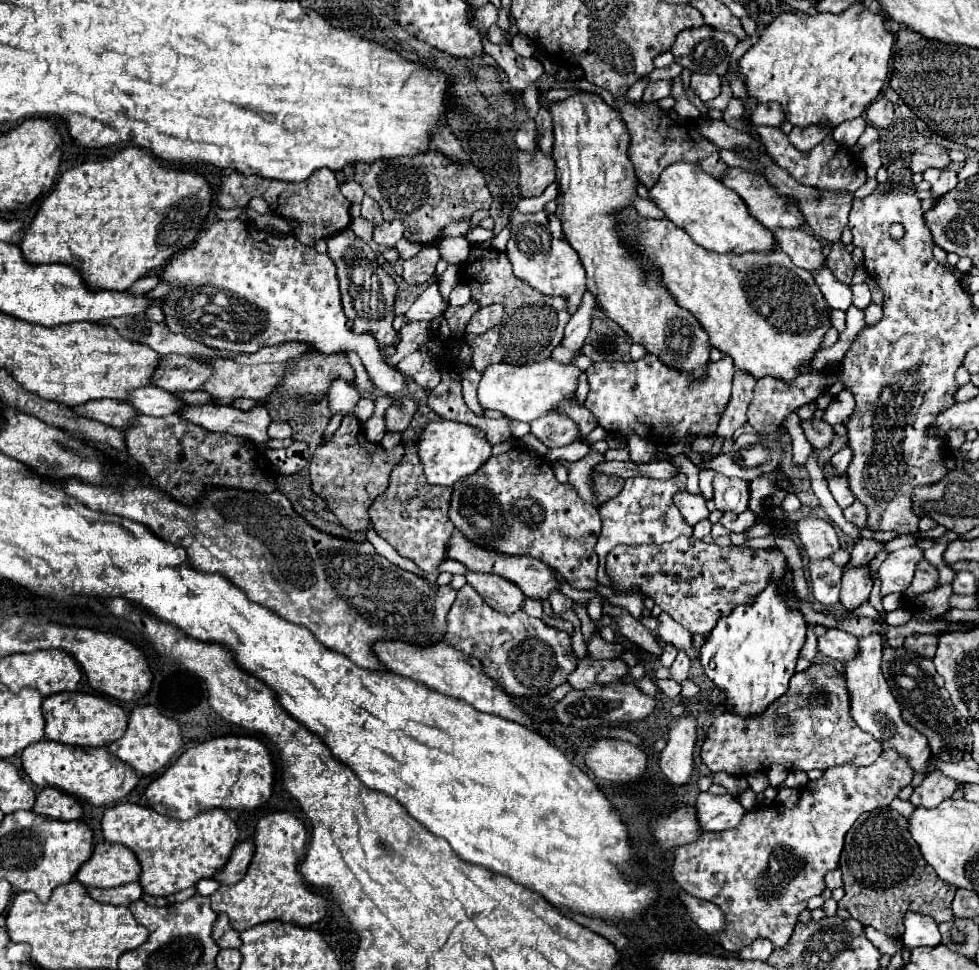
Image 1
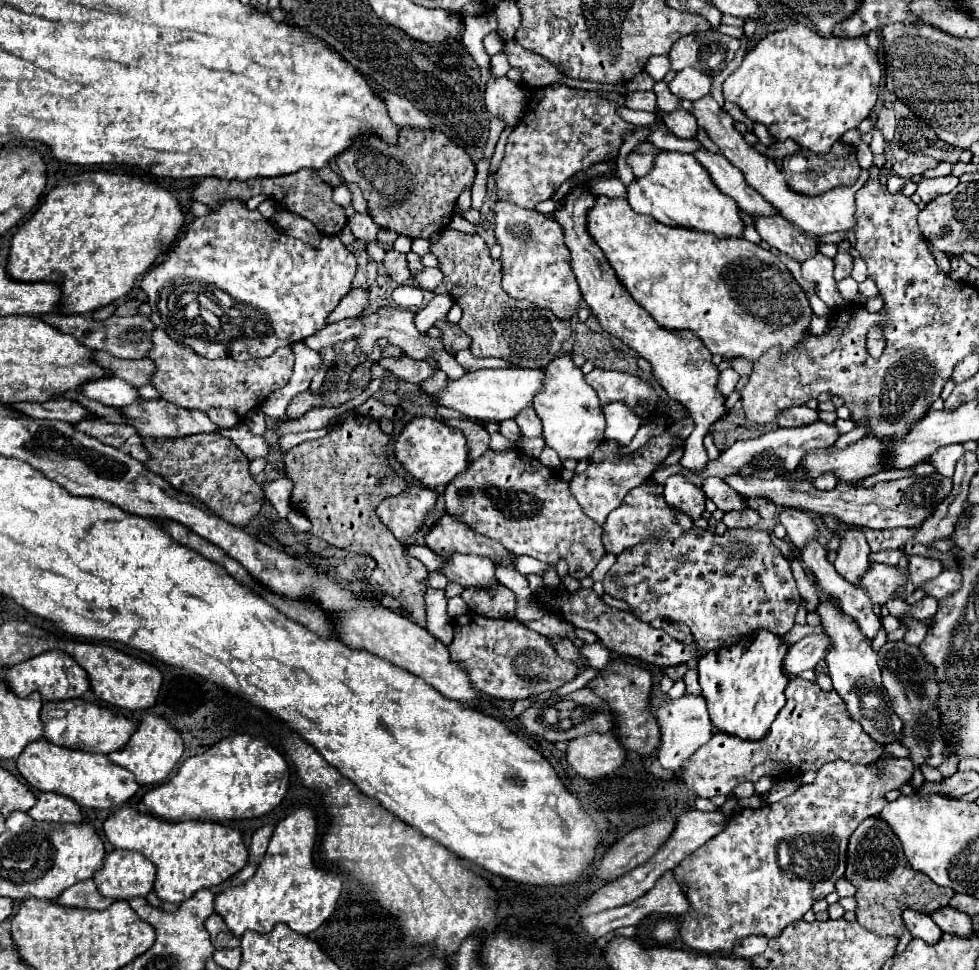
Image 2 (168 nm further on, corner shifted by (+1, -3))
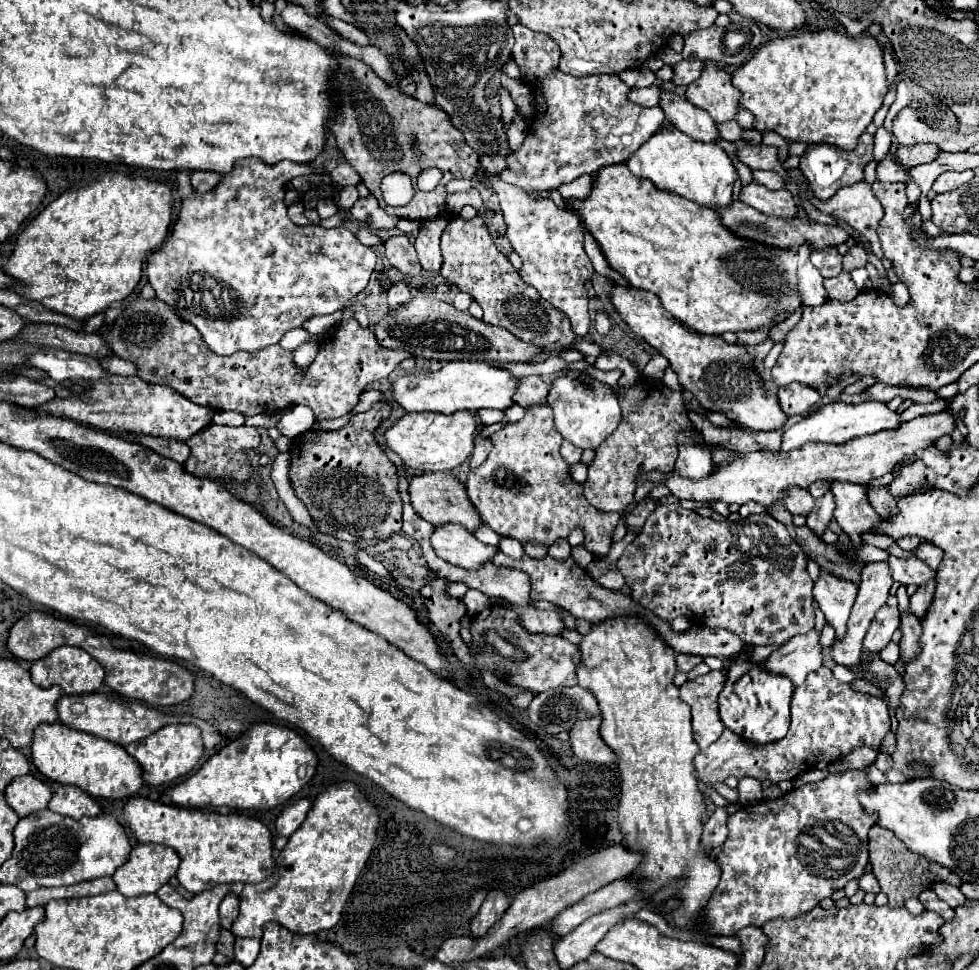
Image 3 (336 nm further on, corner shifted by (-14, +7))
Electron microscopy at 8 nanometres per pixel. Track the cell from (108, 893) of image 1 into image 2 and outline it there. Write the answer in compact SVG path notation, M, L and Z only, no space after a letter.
M82 880L76 886L70 886L68 890L64 890L64 894L60 894L60 898L56 900L58 904L64 906L78 906L78 908L92 908L92 910L106 910L112 902L116 902L114 898L104 898L98 890L96 884L92 880Z

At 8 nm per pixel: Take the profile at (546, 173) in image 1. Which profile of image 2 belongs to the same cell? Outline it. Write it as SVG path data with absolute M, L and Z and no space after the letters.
M566 84L546 86L528 100L528 110L508 136L504 158L496 172L498 198L522 208L536 208L574 174L618 156L618 148L632 124L616 114L616 104L592 90L570 88Z

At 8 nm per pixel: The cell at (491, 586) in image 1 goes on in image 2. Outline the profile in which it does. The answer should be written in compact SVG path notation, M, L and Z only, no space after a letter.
M452 554L446 558L446 566L442 574L464 588L480 588L480 590L492 590L498 582L496 578L496 566L490 558L480 558L474 554Z

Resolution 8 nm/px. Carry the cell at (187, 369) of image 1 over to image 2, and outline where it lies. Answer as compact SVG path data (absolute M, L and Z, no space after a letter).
M96 352L96 362L104 362L104 366L110 366L110 370L116 370L114 376L124 378L132 386L144 386L152 382L152 376L156 374L156 362L150 358L140 360L122 360L108 352Z

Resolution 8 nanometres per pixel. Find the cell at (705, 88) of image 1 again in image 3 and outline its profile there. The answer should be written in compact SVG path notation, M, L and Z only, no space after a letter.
M681 60L679 64L673 64L671 68L673 68L671 84L675 84L675 86L687 86L701 76L701 62Z

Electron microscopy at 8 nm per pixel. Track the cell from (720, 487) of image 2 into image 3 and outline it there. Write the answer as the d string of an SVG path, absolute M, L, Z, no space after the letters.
M615 286L611 300L629 328L669 360L683 390L689 390L705 410L721 412L729 420L745 424L751 430L769 432L785 426L789 418L781 410L777 394L771 394L765 388L757 374L755 360L743 344L727 344L721 336L697 334L663 310L657 296L645 290Z

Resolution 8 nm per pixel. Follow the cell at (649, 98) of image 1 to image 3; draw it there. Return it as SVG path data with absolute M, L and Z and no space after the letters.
M647 86L647 88L633 88L627 98L635 104L641 104L641 106L657 106L659 104L659 92L661 88L659 86Z

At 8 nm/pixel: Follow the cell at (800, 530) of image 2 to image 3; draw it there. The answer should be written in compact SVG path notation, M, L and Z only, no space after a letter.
M787 488L785 496L783 496L783 504L785 508L791 512L791 514L801 514L801 516L809 516L811 512L811 504L813 504L813 498L807 490L803 488Z

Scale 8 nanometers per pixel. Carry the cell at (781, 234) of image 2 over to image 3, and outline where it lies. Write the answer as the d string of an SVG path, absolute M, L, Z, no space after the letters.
M755 180L747 186L741 188L739 200L757 208L759 212L767 212L771 216L783 216L783 218L793 218L795 214L795 200L789 190L769 190Z

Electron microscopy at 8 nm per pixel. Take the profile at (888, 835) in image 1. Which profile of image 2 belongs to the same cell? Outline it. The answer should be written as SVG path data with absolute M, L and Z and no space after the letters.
M878 816L866 818L850 836L844 876L856 888L856 922L878 936L902 934L904 908L932 914L934 910L946 908L954 896L952 888L936 886L924 872L918 872L910 866L900 840L892 832L892 828Z

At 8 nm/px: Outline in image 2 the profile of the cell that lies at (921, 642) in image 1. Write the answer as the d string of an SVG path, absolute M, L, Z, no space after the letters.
M906 618L908 622L908 630L906 630L906 636L904 636L904 642L906 644L914 644L914 646L920 646L926 638L926 632L928 632L928 626L924 626L922 622L914 620L914 618Z

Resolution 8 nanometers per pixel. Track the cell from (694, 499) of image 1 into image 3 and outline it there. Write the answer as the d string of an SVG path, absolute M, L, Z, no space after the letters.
M697 430L693 434L679 432L677 444L679 444L679 458L675 468L679 468L683 476L691 476L691 480L699 480L707 476L707 472L711 472L711 466L713 466L711 452L703 448L701 434Z

